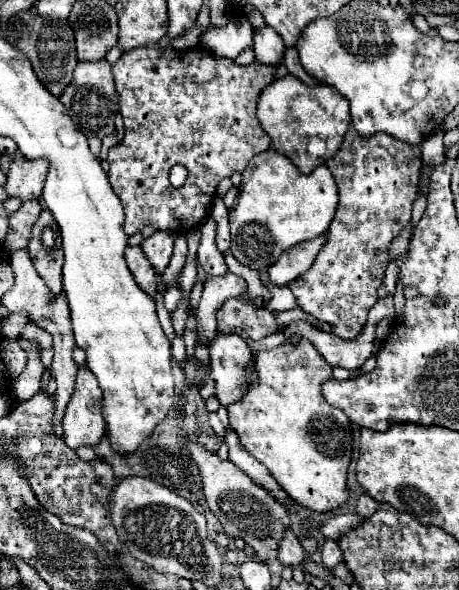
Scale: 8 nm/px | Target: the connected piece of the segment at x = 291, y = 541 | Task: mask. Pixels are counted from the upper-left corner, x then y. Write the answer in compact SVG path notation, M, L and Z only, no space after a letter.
M293 531L285 533L281 545L279 545L279 561L287 567L303 567L305 559L307 559L307 551L301 547L301 543L297 541L297 537L293 535Z

